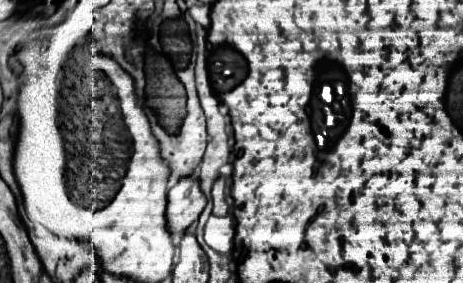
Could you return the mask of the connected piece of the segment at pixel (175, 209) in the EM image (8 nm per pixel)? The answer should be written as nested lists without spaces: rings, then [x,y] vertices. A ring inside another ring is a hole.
[[[182,178],[168,192],[166,204],[166,226],[172,236],[182,236],[194,222],[198,222],[200,212],[206,206],[204,194],[200,194],[200,186],[196,186],[196,178]]]

